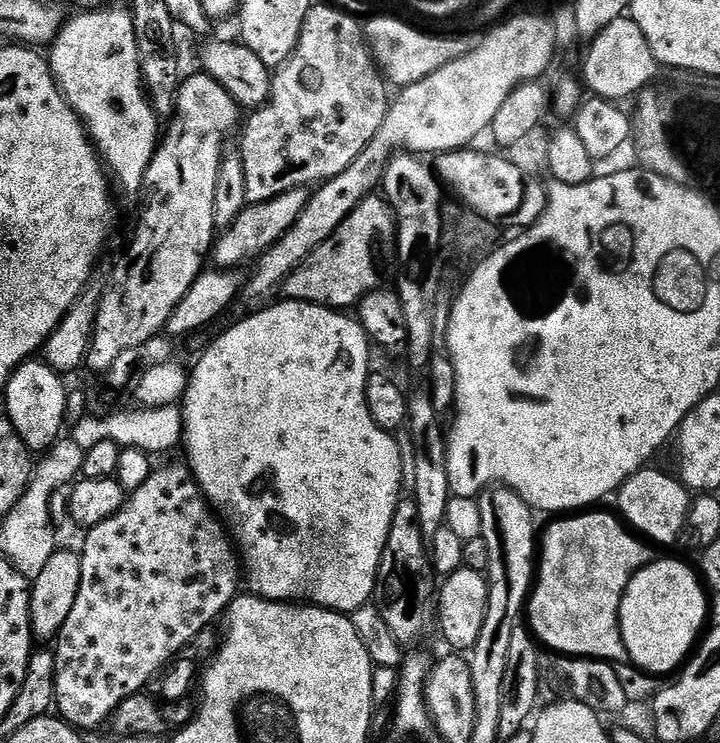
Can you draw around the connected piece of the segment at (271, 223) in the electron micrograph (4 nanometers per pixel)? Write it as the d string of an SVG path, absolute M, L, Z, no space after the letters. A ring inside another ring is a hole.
M295 188L286 190L278 198L268 200L264 204L245 207L240 217L215 237L214 247L210 252L211 259L216 259L213 260L215 267L236 270L241 267L239 264L252 259L255 261L257 257L267 252L298 222L302 210L308 204L309 195L308 188Z

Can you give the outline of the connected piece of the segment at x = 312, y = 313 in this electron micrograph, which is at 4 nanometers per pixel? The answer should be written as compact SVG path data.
M284 300L279 303L274 305L273 308L264 308L261 312L256 312L253 316L246 317L241 324L236 324L229 332L222 333L205 350L204 357L197 362L196 368L194 364L188 377L188 389L185 390L182 397L182 449L184 448L185 454L188 455L186 457L186 463L191 468L196 483L204 491L204 499L208 501L209 505L215 506L218 509L219 515L222 517L223 523L226 525L235 547L238 549L238 556L242 561L242 572L246 577L247 587L249 584L252 587L249 589L255 595L265 600L307 602L309 605L317 608L326 608L330 612L351 614L356 612L360 607L367 605L373 599L376 590L376 575L378 574L380 559L382 558L382 550L386 546L386 538L390 534L390 522L394 518L396 504L402 498L402 492L400 492L400 488L404 484L402 478L402 458L398 454L395 435L382 431L374 422L374 418L370 418L370 410L366 406L366 382L370 375L370 367L368 368L368 348L370 349L370 341L363 324L360 323L359 319L352 317L351 320L348 317L351 315L345 314L343 311L334 308L324 308L320 304L303 304L297 300Z

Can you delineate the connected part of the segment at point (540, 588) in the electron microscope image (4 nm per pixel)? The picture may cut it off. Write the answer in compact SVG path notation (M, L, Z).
M600 510L557 519L557 524L545 532L543 529L538 575L526 604L526 620L543 647L545 644L556 652L564 652L560 654L565 657L624 662L628 651L620 629L620 603L629 582L652 563L654 553L619 519L596 511Z

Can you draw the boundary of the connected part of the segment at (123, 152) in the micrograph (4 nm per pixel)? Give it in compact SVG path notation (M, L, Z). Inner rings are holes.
M105 6L95 10L84 10L67 21L51 45L50 63L52 74L60 91L68 99L68 105L80 117L91 143L96 145L107 171L128 192L139 193L144 186L144 175L158 147L162 124L156 121L156 112L144 93L145 81L140 70L140 55L132 25L132 13L127 7Z

